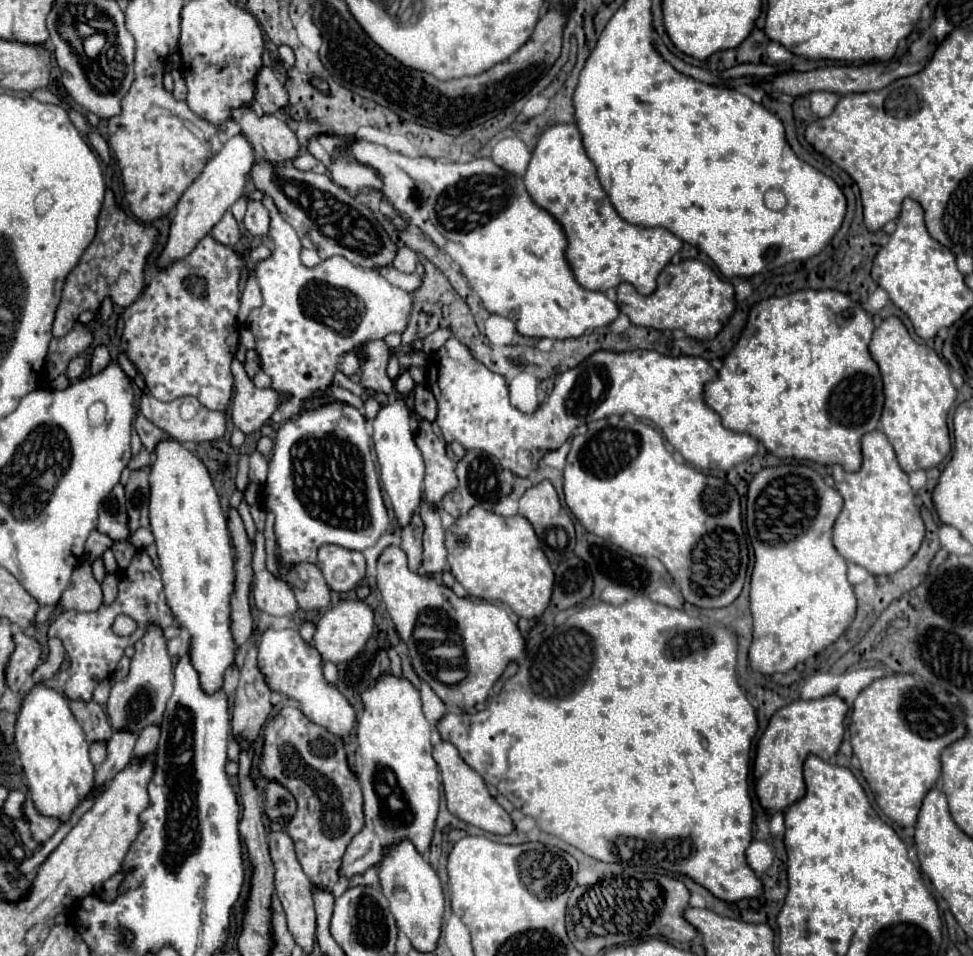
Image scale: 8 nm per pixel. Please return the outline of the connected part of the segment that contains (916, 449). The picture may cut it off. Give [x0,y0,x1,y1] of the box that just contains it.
[869,316,957,474]

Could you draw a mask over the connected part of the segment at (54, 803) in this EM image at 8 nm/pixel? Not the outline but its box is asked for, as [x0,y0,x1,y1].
[15,682,95,822]

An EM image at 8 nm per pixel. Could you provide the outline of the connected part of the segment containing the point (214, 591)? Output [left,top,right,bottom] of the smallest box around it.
[149,440,237,694]

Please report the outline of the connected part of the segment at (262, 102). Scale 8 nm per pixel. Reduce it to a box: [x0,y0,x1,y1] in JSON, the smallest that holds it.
[255,66,289,114]

